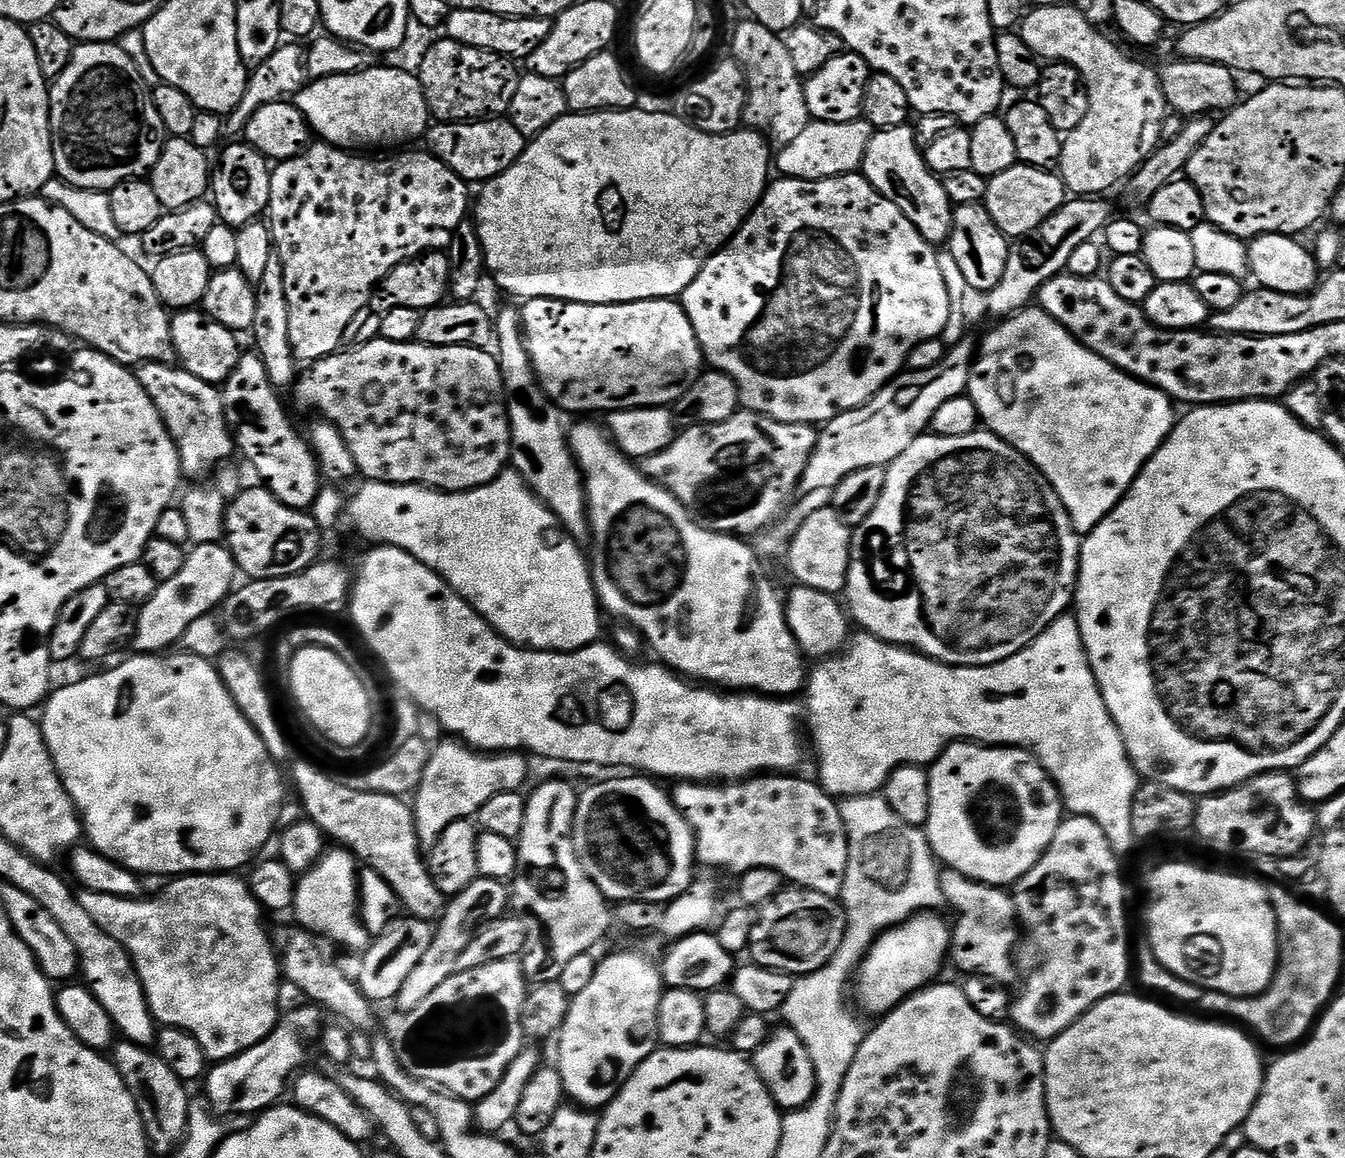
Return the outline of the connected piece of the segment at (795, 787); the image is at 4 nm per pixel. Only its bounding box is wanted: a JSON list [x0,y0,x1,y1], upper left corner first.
[670,774,848,898]

